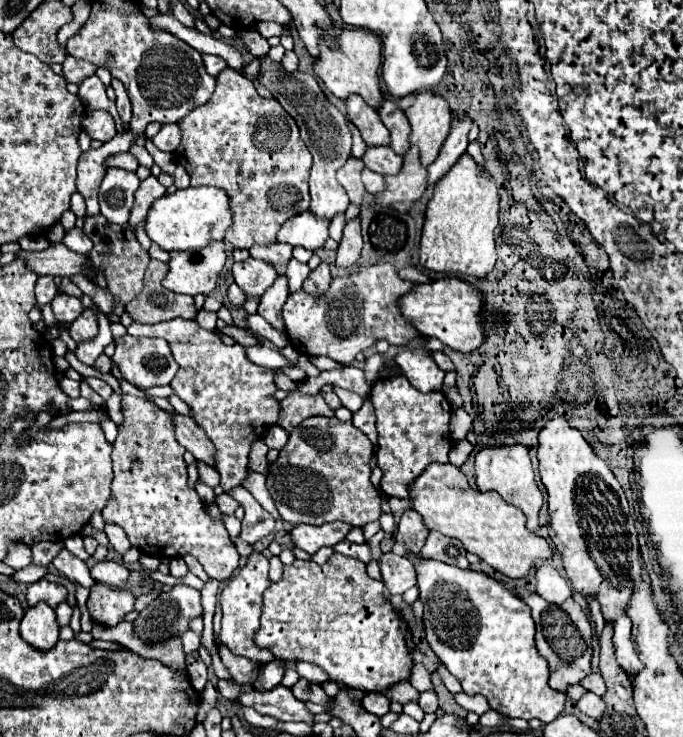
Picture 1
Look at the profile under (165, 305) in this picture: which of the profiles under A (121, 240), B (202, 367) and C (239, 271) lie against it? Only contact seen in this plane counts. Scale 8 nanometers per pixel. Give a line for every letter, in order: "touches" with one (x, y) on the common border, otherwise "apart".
A: touches (142, 284)
B: touches (164, 321)
C: apart

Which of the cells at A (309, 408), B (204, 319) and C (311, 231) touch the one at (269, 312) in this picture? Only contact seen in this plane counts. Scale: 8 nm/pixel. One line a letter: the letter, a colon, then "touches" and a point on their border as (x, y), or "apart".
A: apart
B: apart
C: apart

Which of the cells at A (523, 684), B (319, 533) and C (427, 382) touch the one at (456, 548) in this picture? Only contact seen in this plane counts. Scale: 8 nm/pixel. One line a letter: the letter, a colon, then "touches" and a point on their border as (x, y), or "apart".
A: touches (446, 563)
B: apart
C: apart

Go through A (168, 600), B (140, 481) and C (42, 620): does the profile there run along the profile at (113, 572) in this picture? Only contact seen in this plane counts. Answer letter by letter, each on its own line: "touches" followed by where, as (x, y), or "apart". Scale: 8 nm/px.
A: apart
B: apart
C: apart

